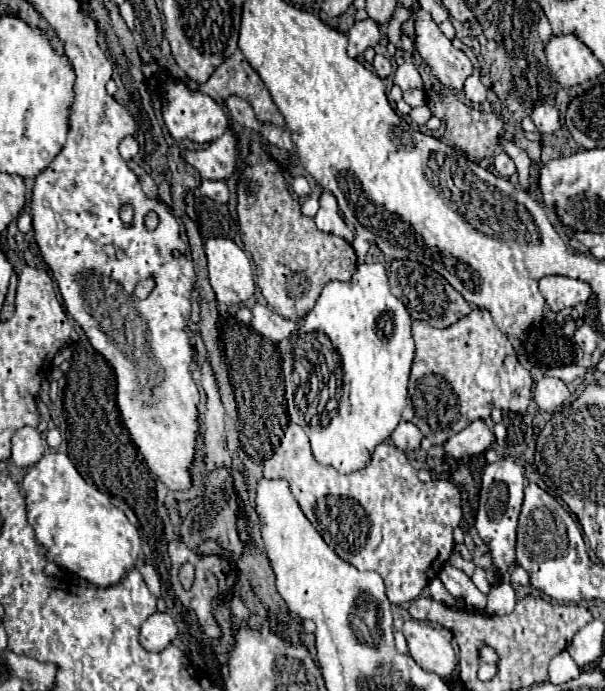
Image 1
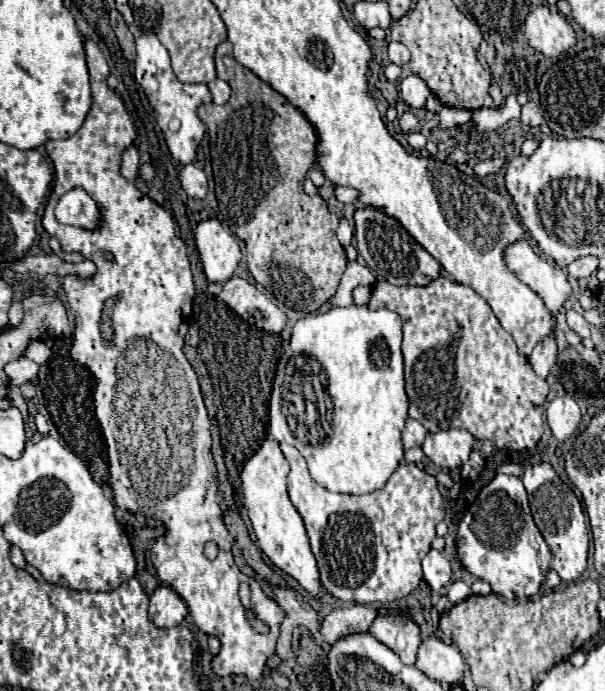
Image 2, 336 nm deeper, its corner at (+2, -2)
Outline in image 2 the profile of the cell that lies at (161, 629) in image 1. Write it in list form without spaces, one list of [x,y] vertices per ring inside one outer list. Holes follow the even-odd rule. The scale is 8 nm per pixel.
[[[160,584],[156,592],[150,596],[148,616],[156,626],[160,628],[178,626],[186,614],[188,614],[188,606],[172,588]]]

